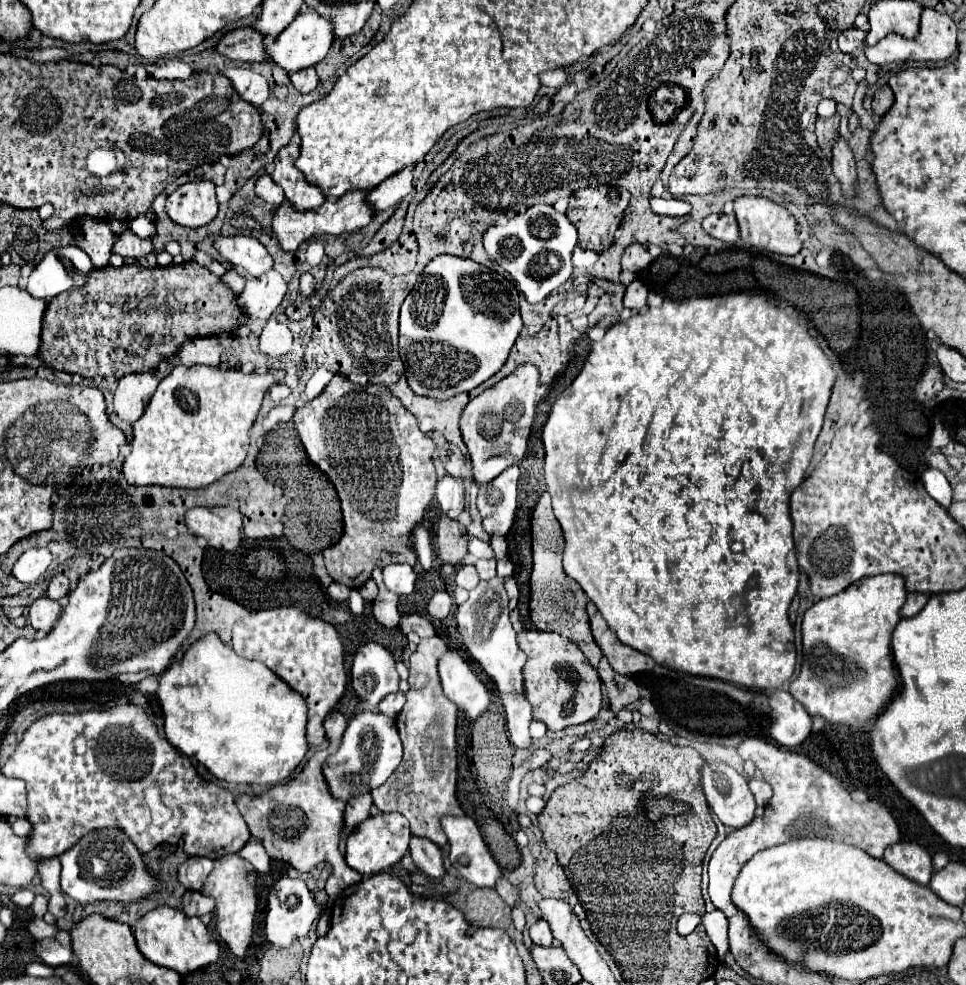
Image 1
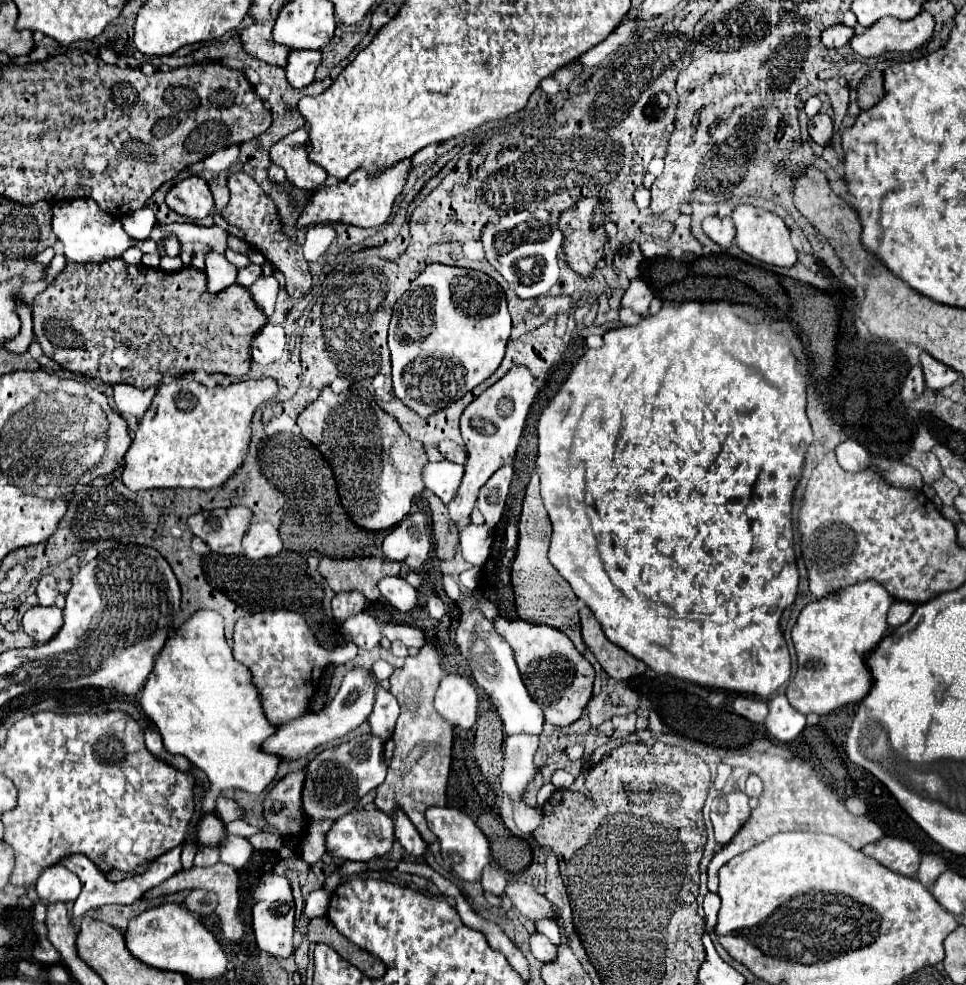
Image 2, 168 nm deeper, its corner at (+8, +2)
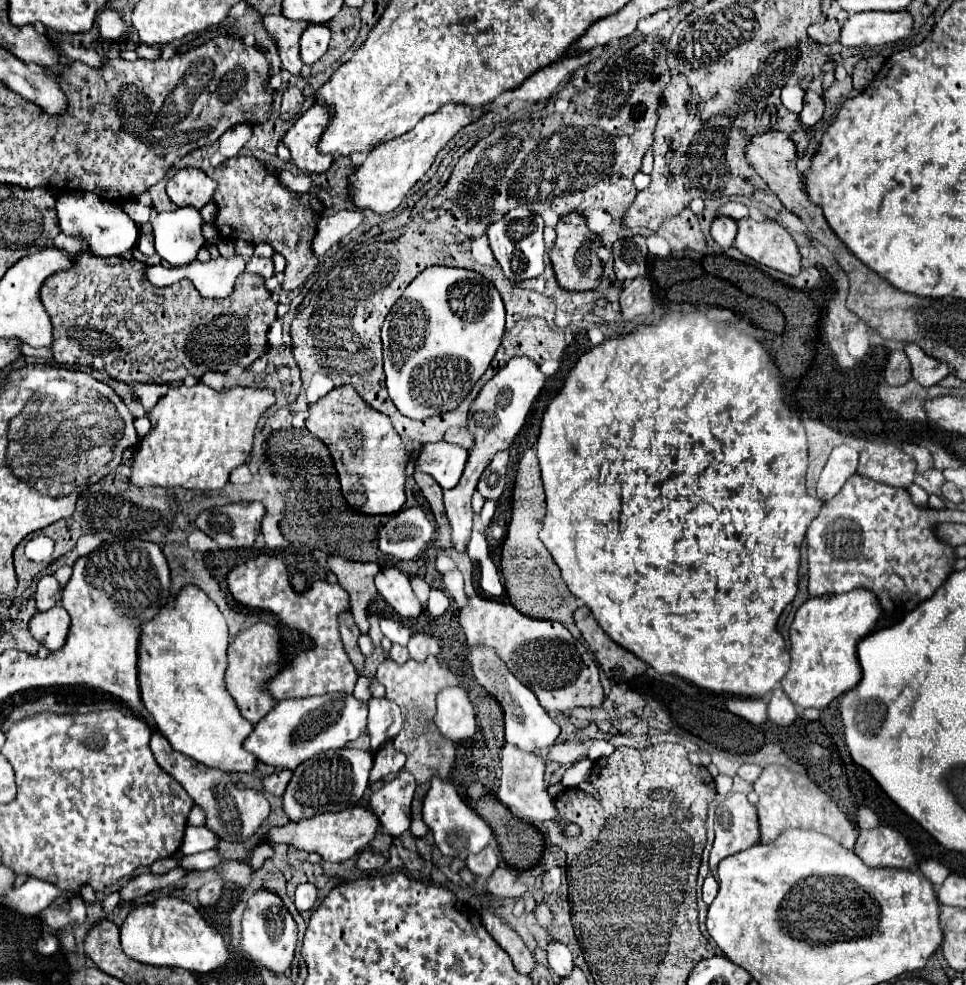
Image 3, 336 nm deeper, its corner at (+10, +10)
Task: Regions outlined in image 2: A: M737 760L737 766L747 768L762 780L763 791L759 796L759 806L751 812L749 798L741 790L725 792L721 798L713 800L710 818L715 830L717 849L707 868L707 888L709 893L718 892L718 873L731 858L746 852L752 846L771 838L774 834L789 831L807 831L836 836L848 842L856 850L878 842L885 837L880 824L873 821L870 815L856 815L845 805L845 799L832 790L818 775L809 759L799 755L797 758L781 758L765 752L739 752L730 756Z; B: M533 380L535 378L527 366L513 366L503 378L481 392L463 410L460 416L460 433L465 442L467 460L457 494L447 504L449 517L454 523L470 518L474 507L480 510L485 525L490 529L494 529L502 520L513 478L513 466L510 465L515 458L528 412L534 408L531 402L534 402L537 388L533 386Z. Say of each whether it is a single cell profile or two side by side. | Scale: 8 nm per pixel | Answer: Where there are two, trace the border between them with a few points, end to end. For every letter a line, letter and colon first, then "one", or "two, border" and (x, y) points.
A: two, border (751, 812), (732, 838), (725, 845), (718, 846)
B: two, border (509, 465), (503, 465), (477, 491), (475, 498), (476, 506)

